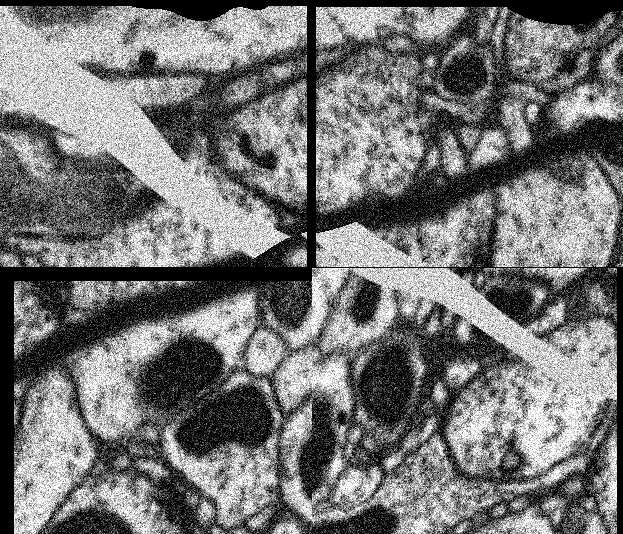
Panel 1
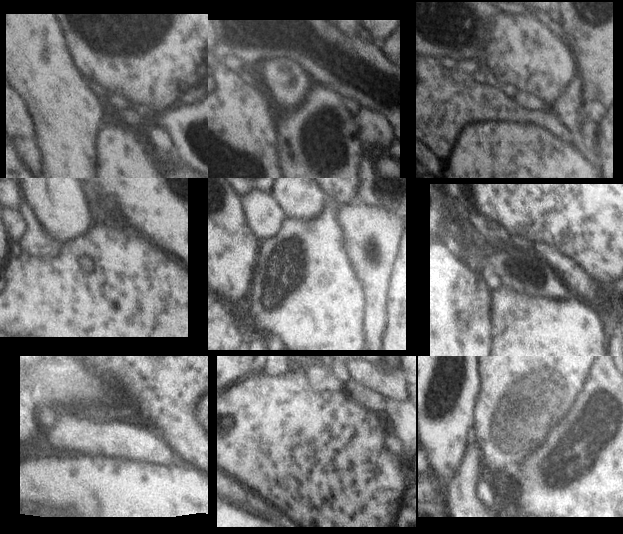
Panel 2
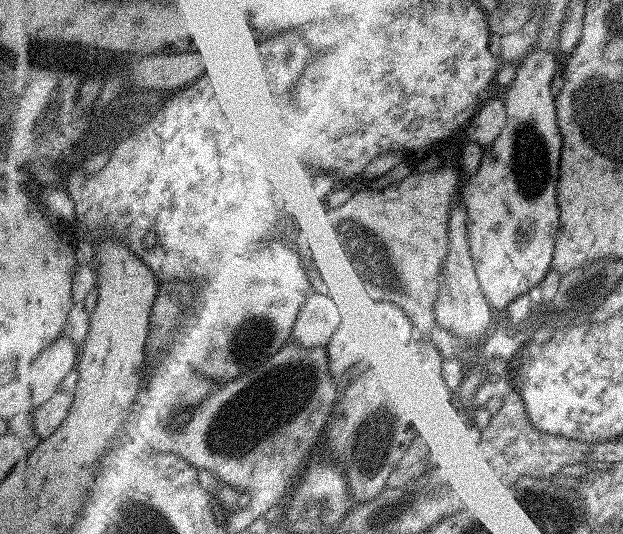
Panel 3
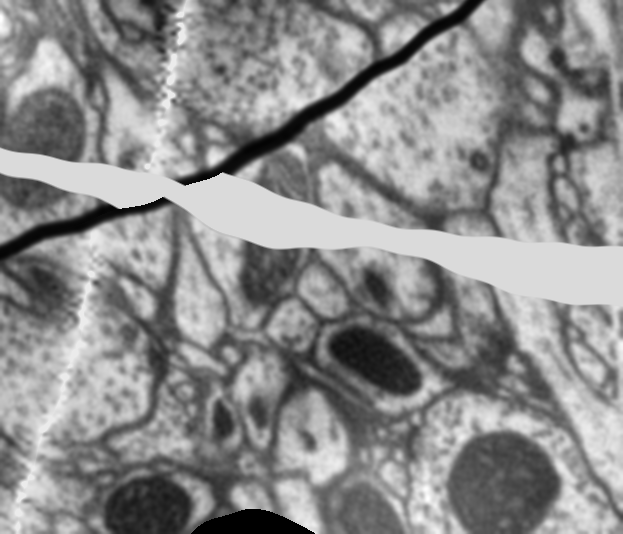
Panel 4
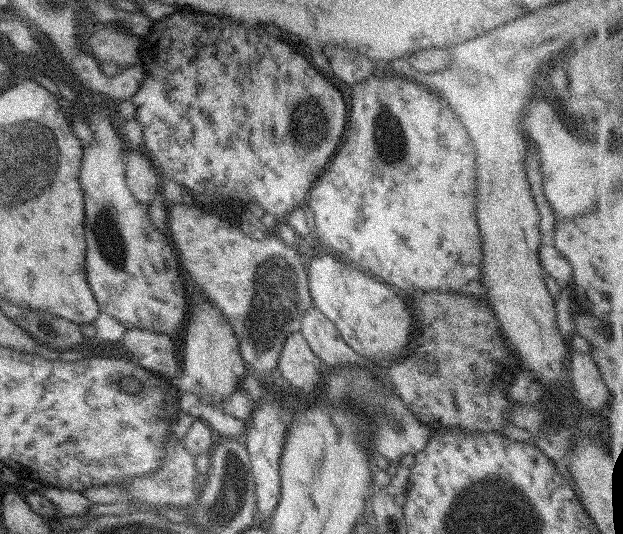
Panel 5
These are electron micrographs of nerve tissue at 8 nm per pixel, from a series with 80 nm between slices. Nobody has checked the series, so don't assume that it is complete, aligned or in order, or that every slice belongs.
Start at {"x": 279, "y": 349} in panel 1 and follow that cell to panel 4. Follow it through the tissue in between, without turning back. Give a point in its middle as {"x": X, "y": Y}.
{"x": 316, "y": 285}

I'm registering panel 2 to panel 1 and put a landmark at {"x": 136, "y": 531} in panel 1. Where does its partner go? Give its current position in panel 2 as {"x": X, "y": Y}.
{"x": 157, "y": 41}

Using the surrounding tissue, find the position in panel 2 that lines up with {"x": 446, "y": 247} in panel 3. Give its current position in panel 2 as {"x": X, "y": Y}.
{"x": 364, "y": 282}

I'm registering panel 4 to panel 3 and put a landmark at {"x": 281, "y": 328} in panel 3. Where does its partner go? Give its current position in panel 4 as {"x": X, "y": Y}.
{"x": 351, "y": 288}

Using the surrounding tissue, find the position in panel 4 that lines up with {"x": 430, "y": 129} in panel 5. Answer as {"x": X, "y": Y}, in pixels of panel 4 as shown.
{"x": 442, "y": 44}

